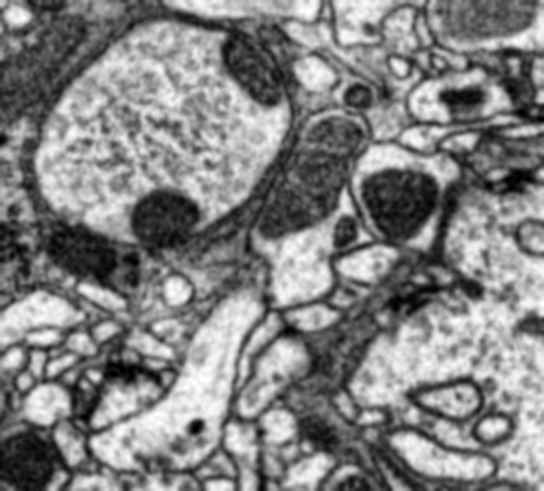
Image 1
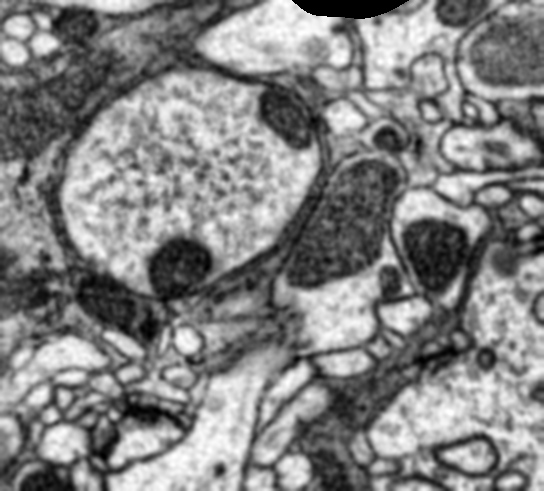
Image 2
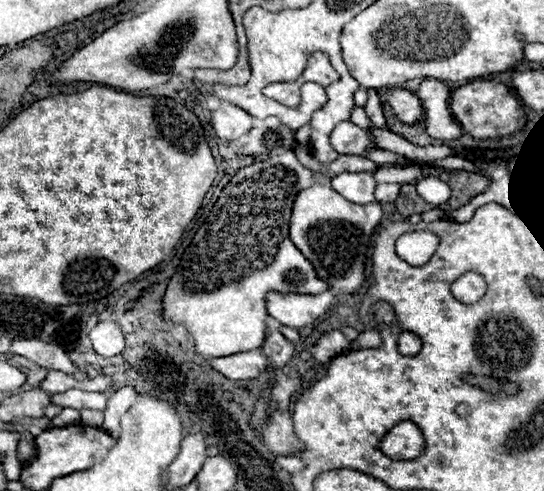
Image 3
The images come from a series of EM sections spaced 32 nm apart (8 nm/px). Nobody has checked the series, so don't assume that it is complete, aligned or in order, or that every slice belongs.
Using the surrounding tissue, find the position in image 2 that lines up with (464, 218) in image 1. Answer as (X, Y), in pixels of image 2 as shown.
(489, 282)

